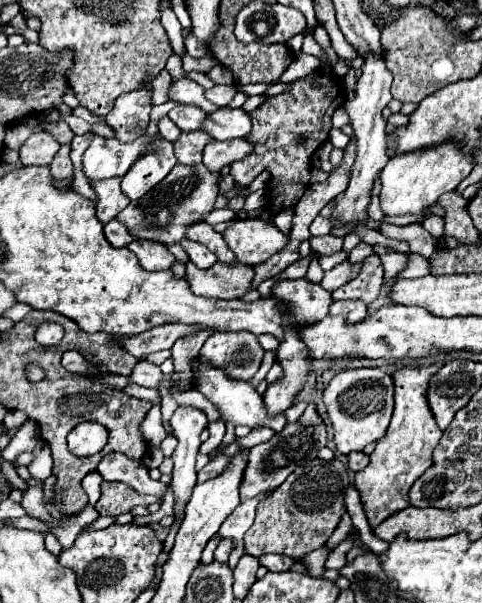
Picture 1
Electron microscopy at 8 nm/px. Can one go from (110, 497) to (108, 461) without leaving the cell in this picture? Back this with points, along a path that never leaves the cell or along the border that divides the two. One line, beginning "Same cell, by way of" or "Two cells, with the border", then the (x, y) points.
Two cells, with the border (104, 481), (124, 482), (139, 494), (157, 497), (158, 502)

